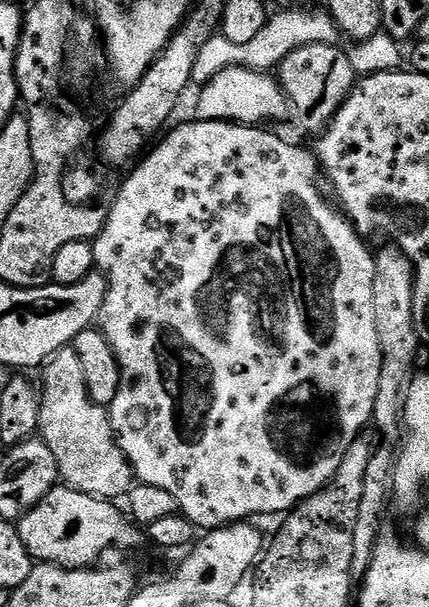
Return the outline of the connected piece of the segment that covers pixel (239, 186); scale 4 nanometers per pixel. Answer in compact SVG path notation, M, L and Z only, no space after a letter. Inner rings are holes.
M200 119L195 122L184 123L181 127L173 126L163 136L164 141L127 172L127 174L129 173L128 180L121 187L119 184L112 205L108 208L108 219L104 223L104 228L100 230L99 235L92 243L92 248L94 249L94 261L96 262L95 270L103 275L108 282L108 292L104 298L104 310L98 316L98 327L108 338L108 343L116 355L116 363L120 367L120 389L114 397L114 401L110 404L110 414L122 453L128 458L128 464L131 465L140 483L154 485L158 489L166 489L166 493L171 493L176 498L179 514L186 516L196 528L210 532L217 531L219 527L228 527L232 523L255 520L257 518L255 515L276 515L279 511L287 513L293 507L299 507L304 500L311 498L312 495L333 482L341 465L348 457L348 451L367 428L364 426L369 426L372 423L372 414L374 413L374 405L376 404L380 378L382 377L383 355L382 349L379 348L374 317L376 261L373 252L368 252L368 247L364 244L367 242L356 232L348 216L337 210L335 206L332 208L324 200L324 195L320 192L319 185L316 184L316 178L321 178L322 168L316 162L315 154L309 148L307 151L306 148L299 147L296 143L287 143L286 140L279 139L274 132L268 131L272 129L265 129L260 125L230 123L222 119Z

